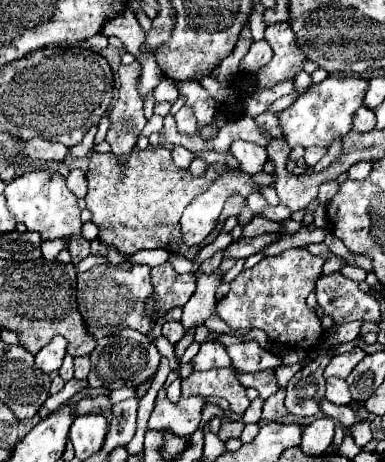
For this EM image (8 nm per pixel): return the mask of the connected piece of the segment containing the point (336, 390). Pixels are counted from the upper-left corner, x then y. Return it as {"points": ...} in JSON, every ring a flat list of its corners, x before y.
{"points":[[328,378,326,380,326,398,328,400,352,400,346,380,342,380,342,378]]}

